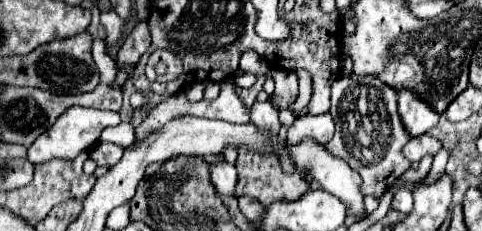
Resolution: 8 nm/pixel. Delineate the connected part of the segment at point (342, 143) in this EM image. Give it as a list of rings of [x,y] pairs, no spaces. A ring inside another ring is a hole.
[[[339,76],[331,88],[331,116],[335,120],[335,136],[327,142],[327,150],[351,164],[363,178],[363,192],[381,196],[389,182],[395,182],[409,170],[409,162],[403,158],[401,148],[411,140],[397,112],[397,90],[383,84],[377,76]],[[375,114],[379,126],[375,126]]]

